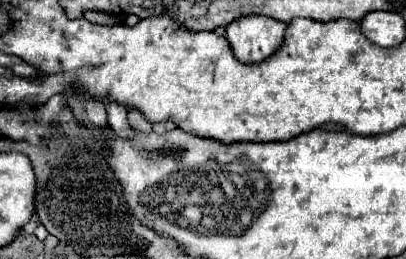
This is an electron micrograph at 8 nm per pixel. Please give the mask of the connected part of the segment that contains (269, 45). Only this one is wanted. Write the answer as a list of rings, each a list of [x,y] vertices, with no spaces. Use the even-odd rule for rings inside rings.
[[[243,17],[227,27],[227,41],[241,63],[263,63],[285,41],[287,25],[267,17]]]

